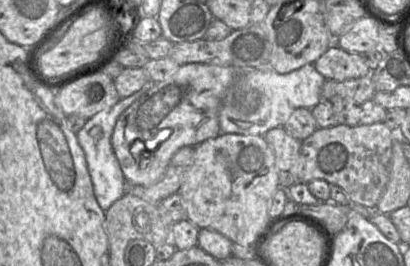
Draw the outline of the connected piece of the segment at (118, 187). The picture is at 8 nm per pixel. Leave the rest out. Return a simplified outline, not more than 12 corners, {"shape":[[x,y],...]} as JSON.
{"shape":[[153,83],[87,119],[76,133],[104,212],[125,194],[111,143],[120,114]]}

